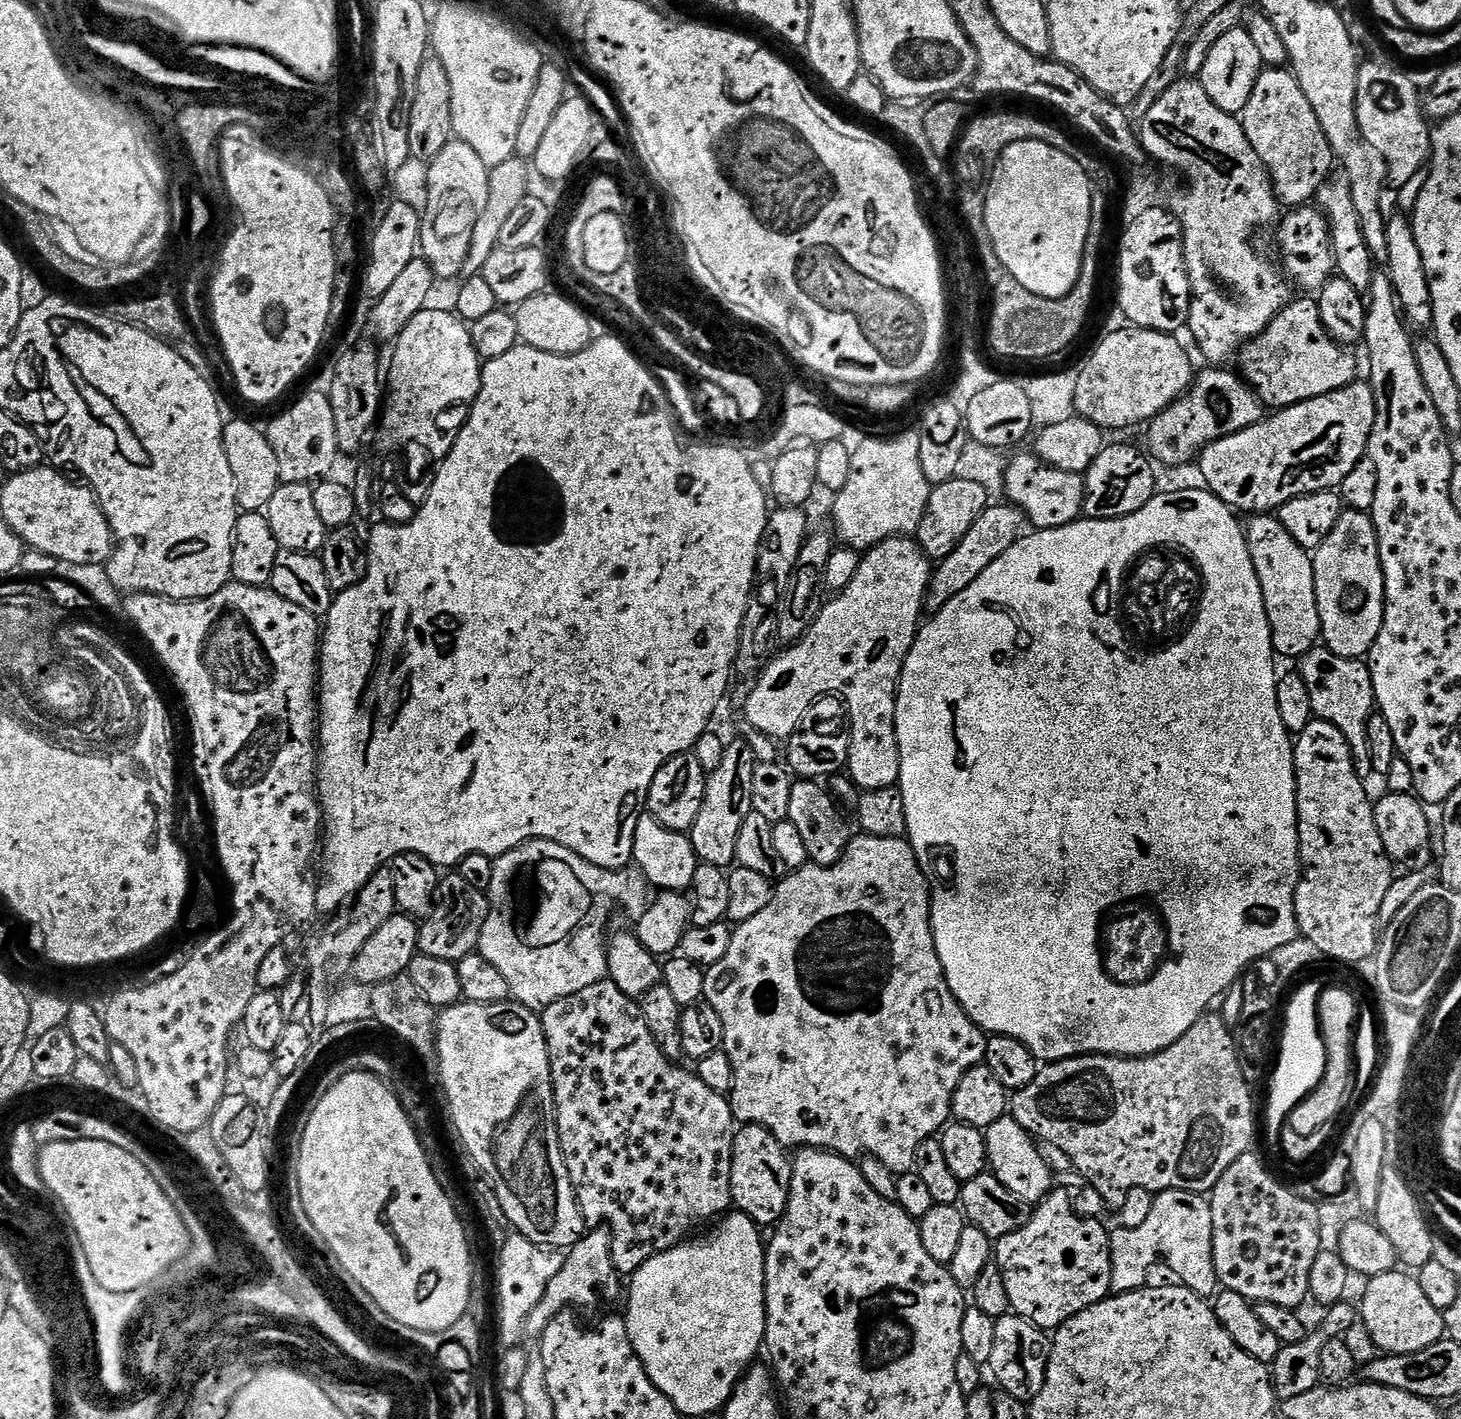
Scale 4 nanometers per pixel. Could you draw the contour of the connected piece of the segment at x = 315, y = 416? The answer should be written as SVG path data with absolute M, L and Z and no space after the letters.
M323 391L308 392L293 408L266 424L268 441L278 458L278 474L286 484L312 484L333 475L332 467L340 452L334 415Z

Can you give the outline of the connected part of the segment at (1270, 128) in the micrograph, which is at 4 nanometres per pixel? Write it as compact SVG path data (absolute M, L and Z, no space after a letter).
M1265 67L1258 82L1254 82L1254 94L1246 102L1242 123L1250 146L1254 146L1254 154L1268 167L1272 188L1281 205L1295 210L1315 201L1316 192L1333 175L1334 157L1326 134L1322 134L1322 126L1318 126L1314 106L1302 94L1296 75L1287 67Z

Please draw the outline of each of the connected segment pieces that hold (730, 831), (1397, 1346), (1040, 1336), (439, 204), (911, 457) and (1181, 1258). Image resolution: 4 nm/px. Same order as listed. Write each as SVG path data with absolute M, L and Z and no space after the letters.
M736 740L725 747L718 770L707 773L708 785L702 798L702 810L698 810L698 818L690 833L699 863L725 870L736 864L738 830L742 830L742 822L746 822L746 818L753 812L751 790L757 763L758 756L752 753L751 746L744 740Z
M1397 1270L1373 1276L1364 1288L1364 1297L1358 1300L1359 1319L1370 1330L1370 1338L1384 1354L1414 1354L1445 1339L1444 1313L1426 1299L1419 1279L1407 1271Z
M1009 1314L1007 1316L1000 1317L999 1320L996 1321L996 1325L994 1326L994 1347L992 1353L990 1353L990 1358L988 1359L988 1363L986 1365L987 1371L990 1373L992 1371L992 1376L996 1379L995 1387L999 1389L1003 1395L1013 1396L1014 1398L1018 1398L1019 1400L1023 1400L1025 1402L1031 1402L1034 1398L1038 1398L1038 1394L1042 1394L1042 1386L1046 1382L1046 1370L1048 1369L1048 1359L1050 1358L1050 1354L1052 1353L1052 1341L1050 1339L1049 1333L1038 1327L1036 1324L1031 1324L1026 1318L1022 1318L1021 1316L1015 1314Z
M455 138L442 146L438 158L427 167L429 202L420 221L419 251L434 274L444 281L463 273L474 226L478 226L478 218L482 218L490 195L490 169L471 146Z
M919 431L904 432L901 436L892 436L889 440L872 440L865 438L857 448L852 449L850 458L850 478L846 486L835 493L832 504L832 520L836 523L835 535L841 545L853 550L867 550L891 536L911 537L922 522L926 510L930 485L922 472L919 462Z
M1172 1188L1161 1192L1147 1209L1142 1226L1137 1228L1117 1227L1111 1233L1112 1238L1112 1292L1134 1292L1149 1283L1148 1271L1155 1264L1165 1264L1173 1272L1175 1279L1185 1288L1194 1290L1194 1294L1205 1298L1217 1295L1218 1281L1214 1270L1214 1254L1212 1253L1212 1206L1207 1195L1199 1192L1187 1192Z

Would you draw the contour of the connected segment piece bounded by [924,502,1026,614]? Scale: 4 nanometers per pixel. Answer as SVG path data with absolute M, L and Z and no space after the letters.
M1007 502L989 503L988 508L978 514L974 526L970 526L966 538L962 538L962 542L954 546L954 551L945 560L939 561L933 567L932 577L924 595L924 612L940 612L942 606L950 602L950 598L958 598L958 594L962 594L962 590L966 590L966 586L970 586L970 582L974 582L974 578L978 578L978 574L982 574L982 570L986 570L986 566L994 562L994 558L1002 558L1002 554L1006 554L1006 550L1014 546L1014 542L1022 535L1020 527L1025 527L1025 524L1024 514L1019 508L1014 508Z

